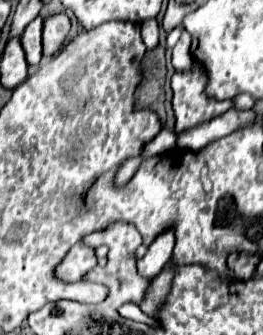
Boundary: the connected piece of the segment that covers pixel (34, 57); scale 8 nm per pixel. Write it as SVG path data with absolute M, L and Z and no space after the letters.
M40 16L34 18L26 26L20 42L22 42L22 48L26 52L28 64L30 66L36 66L40 62L40 58L42 58L42 18Z

